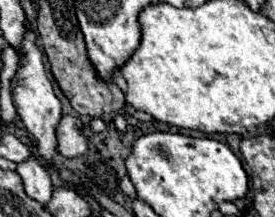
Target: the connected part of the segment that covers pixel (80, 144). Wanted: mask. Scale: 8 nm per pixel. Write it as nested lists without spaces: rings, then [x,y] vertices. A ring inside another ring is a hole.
[[[62,115],[58,127],[56,127],[56,139],[58,139],[58,151],[64,157],[80,157],[88,151],[88,137],[78,127],[78,119],[72,115]]]

